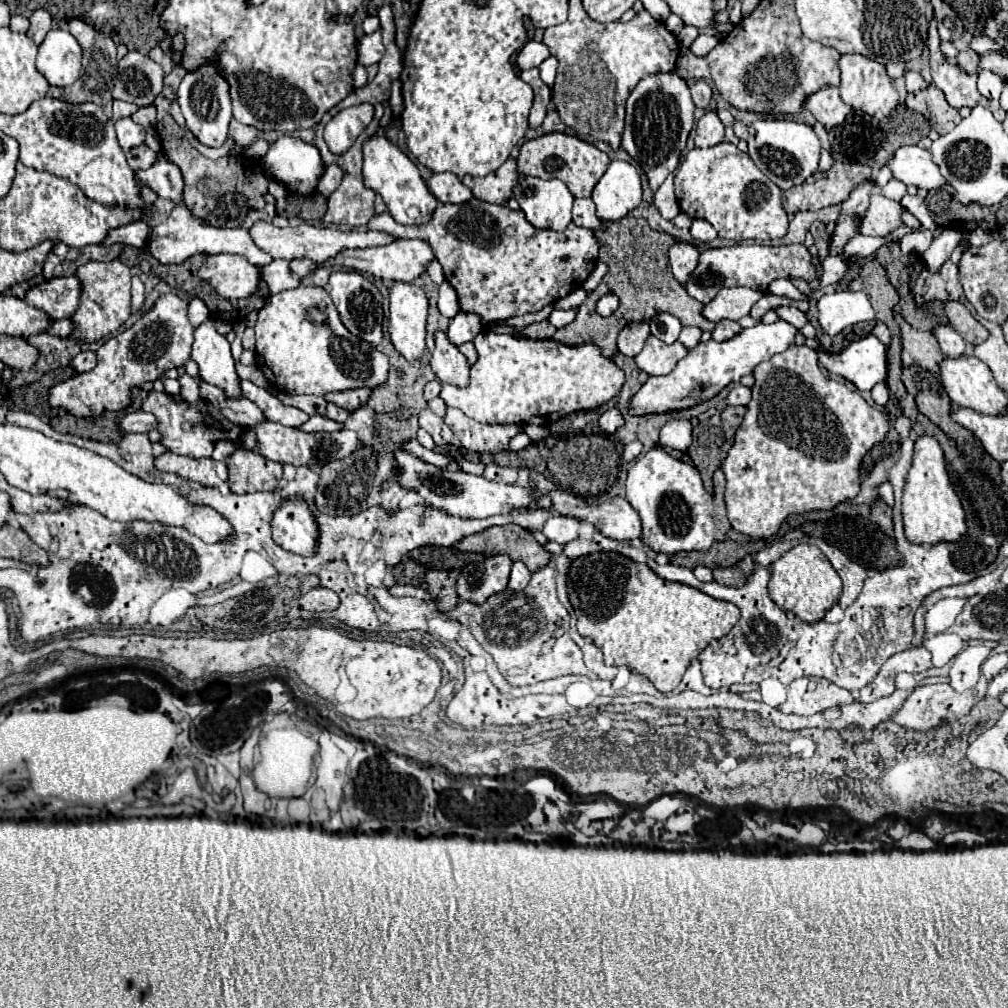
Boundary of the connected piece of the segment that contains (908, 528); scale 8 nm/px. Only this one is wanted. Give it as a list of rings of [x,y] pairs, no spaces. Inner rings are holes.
[[[921,435],[915,441],[913,463],[905,477],[905,489],[903,489],[903,525],[909,541],[929,543],[929,545],[939,541],[957,541],[967,531],[961,501],[949,483],[943,451],[937,439],[929,435]]]

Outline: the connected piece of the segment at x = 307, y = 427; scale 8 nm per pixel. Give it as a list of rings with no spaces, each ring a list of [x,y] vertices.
[[[311,415],[309,421],[305,421],[301,425],[301,429],[307,431],[307,433],[313,433],[313,431],[327,431],[327,433],[331,433],[331,431],[343,429],[343,425],[333,421],[333,419],[329,419],[329,417],[325,417],[325,415]]]

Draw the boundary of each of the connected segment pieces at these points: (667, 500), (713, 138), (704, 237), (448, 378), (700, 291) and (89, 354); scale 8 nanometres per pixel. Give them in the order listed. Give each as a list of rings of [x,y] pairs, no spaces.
[[[657,447],[651,449],[627,473],[627,501],[641,517],[643,541],[657,553],[709,549],[715,541],[713,499],[703,489],[699,469],[691,461],[673,459]]]
[[[707,111],[699,121],[697,121],[697,131],[695,131],[695,145],[697,147],[713,147],[723,141],[723,123],[719,121],[715,111]]]
[[[693,219],[691,235],[693,235],[693,239],[707,243],[707,241],[713,241],[713,239],[717,237],[717,231],[715,231],[715,229],[713,229],[713,225],[711,225],[711,223],[707,223],[705,219]]]
[[[435,333],[435,351],[431,355],[431,369],[435,371],[435,375],[449,385],[455,387],[467,387],[471,381],[469,375],[469,363],[465,359],[465,355],[453,345],[449,343],[445,333]]]
[[[731,245],[731,247],[711,247],[699,255],[699,263],[685,283],[685,291],[699,303],[709,303],[721,287],[751,287],[757,291],[767,291],[769,283],[779,277],[799,277],[805,281],[817,279],[811,253],[805,245],[785,245],[785,247],[765,247],[765,245]]]
[[[83,351],[83,353],[79,353],[79,355],[71,361],[71,367],[73,367],[75,371],[79,369],[79,373],[91,371],[95,365],[97,365],[97,357],[95,357],[93,351]]]

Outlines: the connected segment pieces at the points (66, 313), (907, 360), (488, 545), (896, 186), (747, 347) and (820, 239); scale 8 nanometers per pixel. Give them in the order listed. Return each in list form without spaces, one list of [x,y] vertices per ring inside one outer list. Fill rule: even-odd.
[[[57,277],[31,287],[23,301],[47,313],[49,319],[69,319],[79,305],[79,279]]]
[[[895,313],[895,323],[901,329],[901,357],[903,365],[919,365],[931,373],[939,371],[939,359],[943,353],[931,331],[913,329],[899,313]]]
[[[503,525],[503,527],[489,527],[481,533],[463,537],[457,543],[461,551],[477,551],[483,555],[497,555],[507,553],[513,561],[523,561],[529,571],[537,571],[539,567],[551,561],[551,553],[547,553],[535,537],[519,527],[519,525]]]
[[[891,179],[883,189],[881,193],[887,197],[887,199],[893,199],[893,201],[899,201],[905,193],[907,193],[907,187],[903,183],[899,183],[897,179]]]
[[[785,321],[763,325],[757,323],[755,327],[743,329],[729,341],[717,343],[713,339],[701,341],[695,349],[687,353],[685,359],[677,363],[677,367],[665,377],[649,377],[647,383],[639,389],[639,393],[631,399],[631,413],[665,413],[665,411],[679,411],[697,403],[703,403],[715,397],[725,385],[739,381],[743,375],[749,375],[761,361],[767,361],[771,355],[785,351],[793,345],[797,329]]]
[[[815,221],[813,225],[811,225],[811,235],[813,235],[813,239],[815,239],[815,245],[817,245],[817,249],[821,249],[819,251],[819,261],[821,261],[821,265],[823,265],[823,261],[825,261],[825,257],[827,257],[827,239],[825,239],[825,223],[821,223],[821,221]]]

